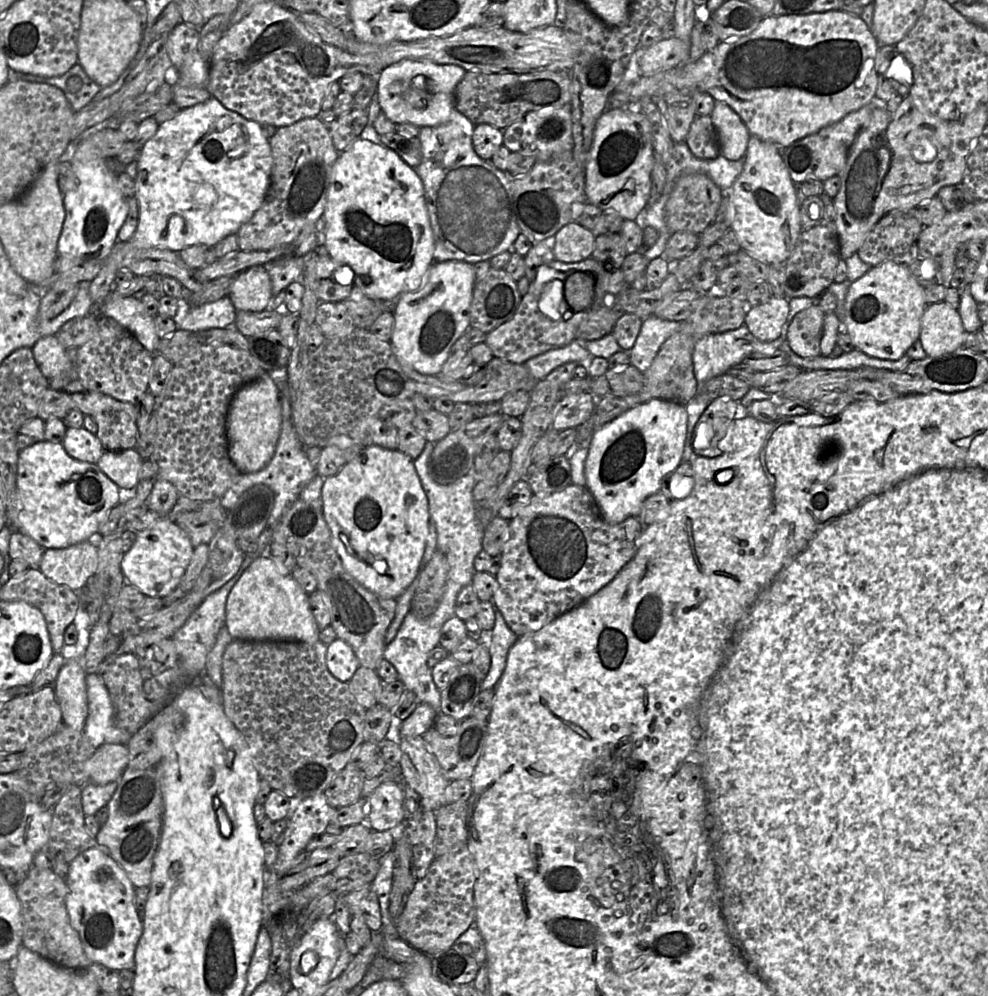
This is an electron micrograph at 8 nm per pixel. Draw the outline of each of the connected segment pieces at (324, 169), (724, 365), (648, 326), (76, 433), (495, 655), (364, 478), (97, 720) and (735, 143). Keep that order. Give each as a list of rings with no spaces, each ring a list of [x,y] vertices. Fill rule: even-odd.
[[[316,118],[279,127],[269,140],[273,157],[271,182],[261,206],[237,231],[242,251],[265,251],[289,246],[308,224],[324,214],[332,168],[339,156],[329,129]]]
[[[794,297],[789,299],[787,320],[782,327],[780,336],[771,342],[758,340],[745,325],[727,332],[705,335],[697,340],[693,351],[693,365],[694,374],[698,383],[698,393],[701,385],[705,384],[711,378],[727,373],[730,367],[742,363],[748,355],[752,353],[774,353],[779,350],[787,338],[788,327],[794,316],[815,303],[816,299],[808,297]]]
[[[654,315],[642,319],[638,337],[628,353],[630,364],[645,373],[652,365],[662,344],[681,330],[682,322],[665,320]]]
[[[84,427],[67,428],[62,445],[70,457],[93,464],[97,464],[105,451],[96,434]]]
[[[496,608],[495,614],[495,626],[492,630],[492,640],[489,646],[491,667],[482,683],[482,690],[496,687],[505,670],[509,650],[518,639],[518,636],[506,624],[501,612]]]
[[[367,446],[337,474],[324,478],[322,509],[332,545],[347,572],[363,587],[383,597],[397,599],[420,571],[429,532],[430,512],[414,460],[398,449]]]
[[[96,673],[85,676],[88,715],[83,734],[95,748],[104,743],[126,744],[131,734],[116,726],[114,708],[109,692],[101,677]]]
[[[716,101],[710,117],[718,135],[720,154],[729,160],[745,156],[751,134],[740,116],[726,103]]]

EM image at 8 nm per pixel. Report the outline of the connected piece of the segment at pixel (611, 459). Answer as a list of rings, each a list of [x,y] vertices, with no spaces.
[[[651,399],[626,411],[605,424],[592,436],[585,463],[586,487],[595,498],[603,518],[620,523],[628,517],[640,515],[645,499],[660,492],[661,480],[682,463],[687,433],[688,414],[683,404]]]

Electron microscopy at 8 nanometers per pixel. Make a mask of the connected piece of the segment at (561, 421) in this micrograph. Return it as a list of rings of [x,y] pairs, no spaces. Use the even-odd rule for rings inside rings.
[[[590,392],[575,393],[562,398],[552,428],[557,431],[578,429],[594,413],[597,399]]]

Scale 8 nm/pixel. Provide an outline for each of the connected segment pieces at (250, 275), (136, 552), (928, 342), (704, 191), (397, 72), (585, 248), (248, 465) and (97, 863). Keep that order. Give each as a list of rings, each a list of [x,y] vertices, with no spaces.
[[[265,265],[252,266],[238,273],[228,294],[236,311],[250,312],[266,310],[272,296],[271,279]]]
[[[162,518],[154,526],[136,533],[136,540],[123,555],[120,568],[127,582],[145,596],[163,598],[179,586],[193,552],[189,537],[175,520]]]
[[[942,301],[925,308],[919,340],[927,356],[938,357],[963,347],[964,331],[958,309]]]
[[[687,174],[676,183],[665,205],[665,221],[671,233],[690,232],[701,234],[714,219],[720,206],[723,192],[705,174]]]
[[[402,60],[384,68],[377,81],[377,98],[383,112],[395,124],[409,122],[418,127],[439,126],[448,121],[454,106],[454,92],[466,71],[453,64],[425,60]]]
[[[576,221],[567,223],[550,241],[555,259],[574,263],[591,257],[595,237],[591,230]]]
[[[268,373],[241,387],[233,396],[226,417],[228,454],[241,474],[262,470],[271,461],[282,424],[280,392]]]
[[[96,845],[70,862],[65,883],[65,904],[70,923],[79,934],[88,959],[117,971],[134,970],[135,951],[143,933],[143,924],[135,906],[135,886],[123,868]]]

